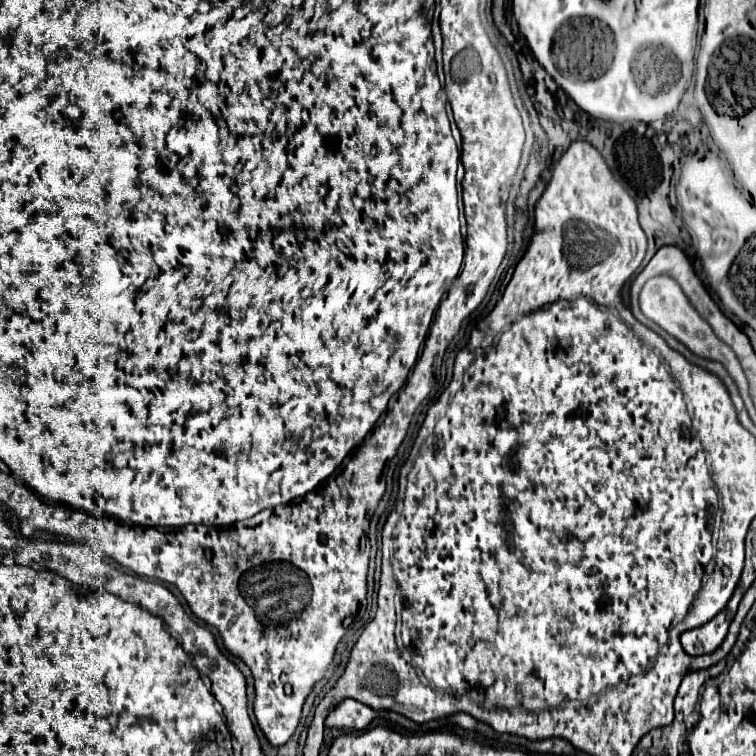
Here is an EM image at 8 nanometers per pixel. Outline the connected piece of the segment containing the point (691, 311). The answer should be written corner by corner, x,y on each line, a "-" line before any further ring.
656,276
650,278
642,292
640,292
640,308
644,312
646,318
650,318
652,322
656,322
660,328
664,328
670,336
674,336
676,340
680,340
686,348
690,348
694,354
708,358
708,360
718,360
724,364
724,368
730,372
730,376
736,380
738,388
740,388
740,396
746,404
746,408
754,406
752,398
748,394
748,380
740,368
740,362
736,360
736,354
728,348
728,344
724,344
716,334
712,334
710,324
696,312
696,308
692,308
692,304
688,304
688,298
684,296
682,288
676,284
676,280
668,278
668,276

